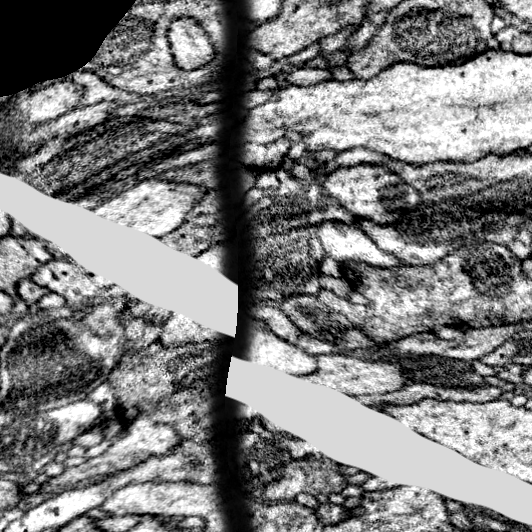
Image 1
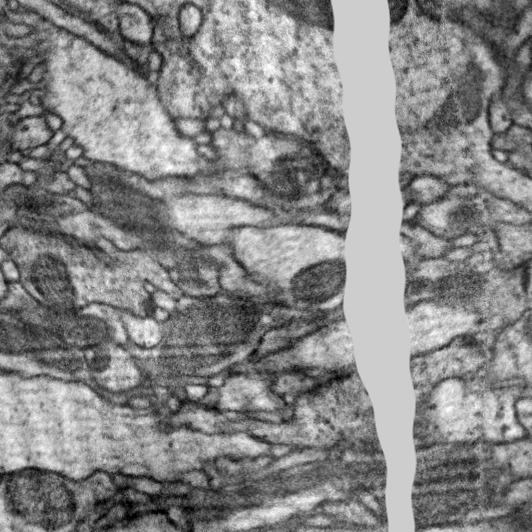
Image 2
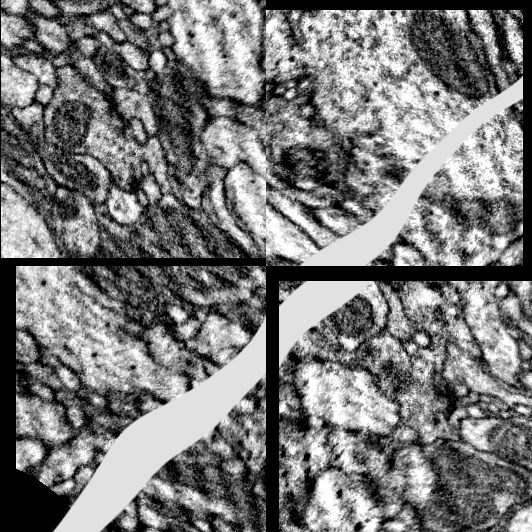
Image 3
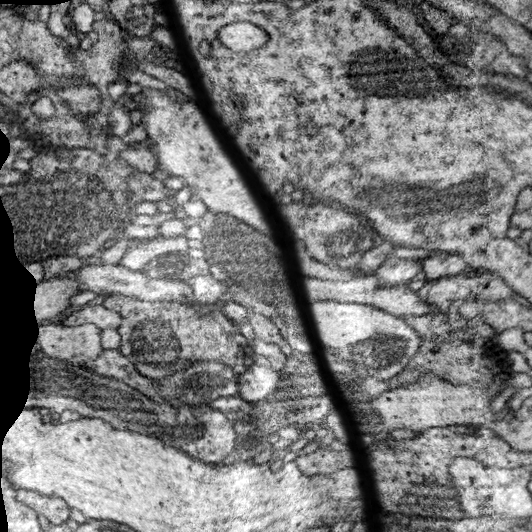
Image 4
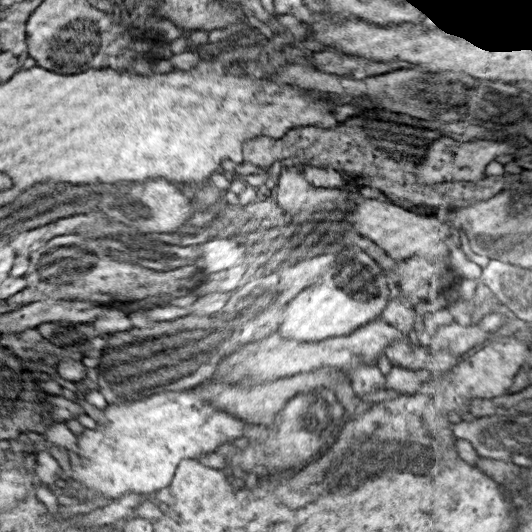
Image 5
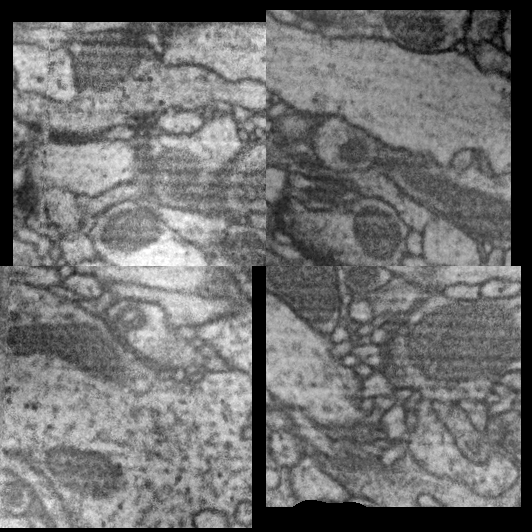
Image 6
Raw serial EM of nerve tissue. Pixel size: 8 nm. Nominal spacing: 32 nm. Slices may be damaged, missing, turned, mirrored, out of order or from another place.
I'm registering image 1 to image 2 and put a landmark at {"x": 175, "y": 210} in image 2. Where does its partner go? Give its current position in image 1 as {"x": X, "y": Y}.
{"x": 383, "y": 379}

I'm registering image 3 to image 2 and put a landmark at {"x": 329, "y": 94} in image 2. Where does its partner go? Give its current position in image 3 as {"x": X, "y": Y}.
{"x": 406, "y": 132}

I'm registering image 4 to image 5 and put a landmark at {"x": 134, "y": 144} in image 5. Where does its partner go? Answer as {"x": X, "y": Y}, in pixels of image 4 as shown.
{"x": 195, "y": 492}

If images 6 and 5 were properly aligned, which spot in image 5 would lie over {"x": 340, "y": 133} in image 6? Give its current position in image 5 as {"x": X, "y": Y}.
{"x": 153, "y": 195}

